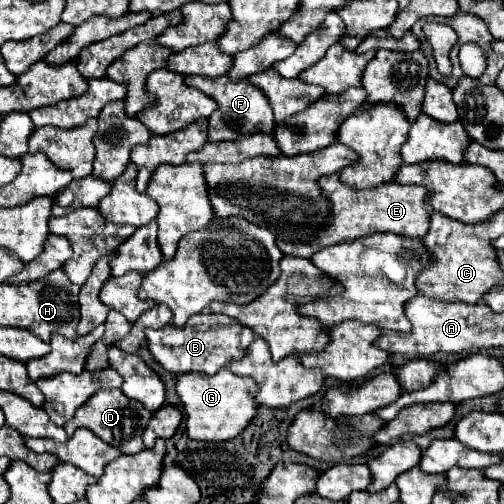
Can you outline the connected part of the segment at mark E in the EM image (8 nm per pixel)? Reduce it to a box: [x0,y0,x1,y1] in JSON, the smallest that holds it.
[297,174,429,258]

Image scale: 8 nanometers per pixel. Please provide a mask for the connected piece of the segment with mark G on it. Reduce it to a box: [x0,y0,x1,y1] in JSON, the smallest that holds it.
[177,368,259,442]

